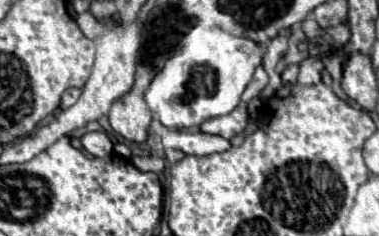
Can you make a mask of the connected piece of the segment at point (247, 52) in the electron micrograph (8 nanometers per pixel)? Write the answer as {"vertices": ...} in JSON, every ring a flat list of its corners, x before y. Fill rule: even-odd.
{"vertices":[[197,32,197,38,183,42,183,46,165,62,163,70,147,88,145,100,167,128,183,130,199,126,201,122,225,116,239,106,241,94,261,60,263,54,259,44,249,38,201,36]]}

